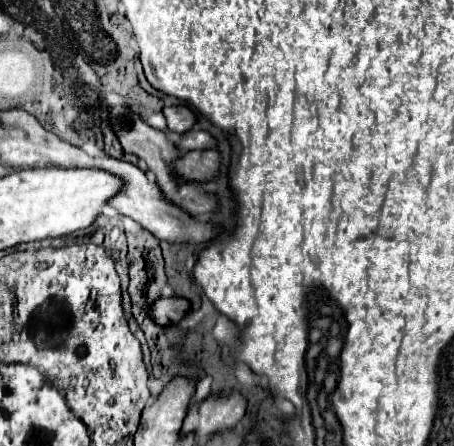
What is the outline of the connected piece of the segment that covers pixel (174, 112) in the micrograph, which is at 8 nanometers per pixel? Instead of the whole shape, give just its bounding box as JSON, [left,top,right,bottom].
[163,104,195,134]

